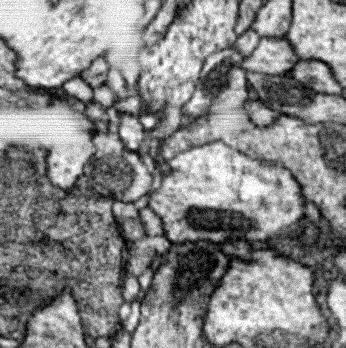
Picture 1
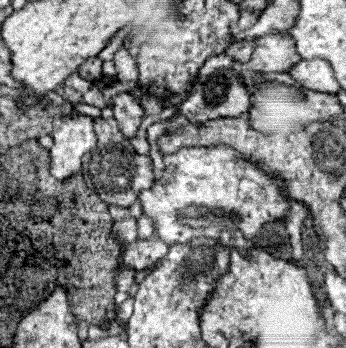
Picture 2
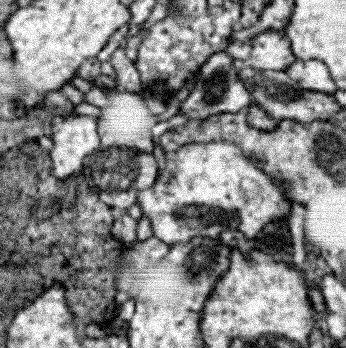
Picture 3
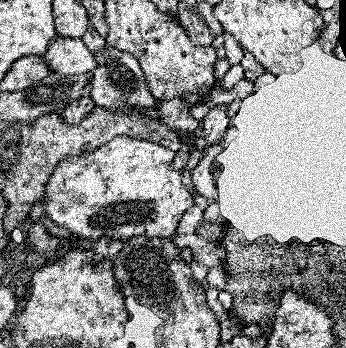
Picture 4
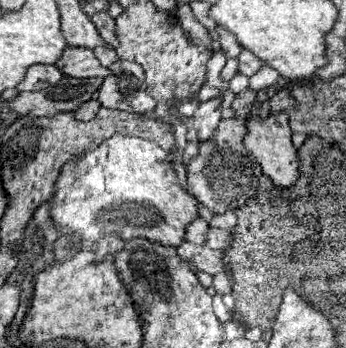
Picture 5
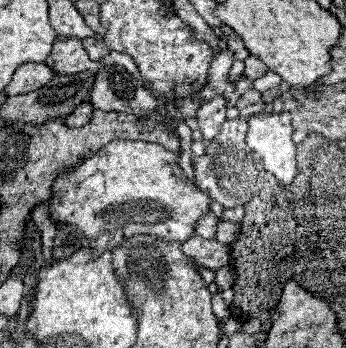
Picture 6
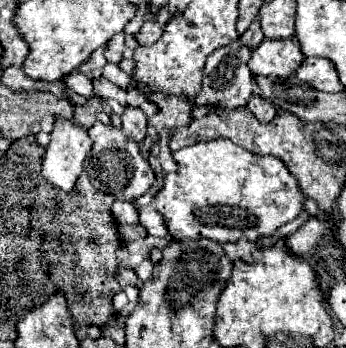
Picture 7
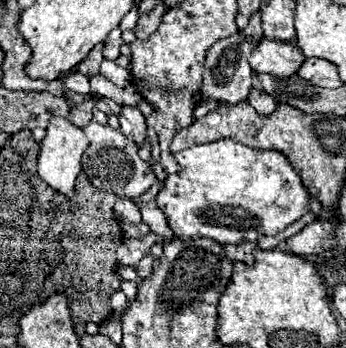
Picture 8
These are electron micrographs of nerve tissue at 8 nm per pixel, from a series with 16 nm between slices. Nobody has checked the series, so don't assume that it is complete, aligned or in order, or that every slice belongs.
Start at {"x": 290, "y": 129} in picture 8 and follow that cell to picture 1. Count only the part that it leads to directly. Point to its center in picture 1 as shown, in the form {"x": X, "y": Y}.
{"x": 326, "y": 157}

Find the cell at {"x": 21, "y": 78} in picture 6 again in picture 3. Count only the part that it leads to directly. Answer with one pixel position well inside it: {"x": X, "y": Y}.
{"x": 315, "y": 75}

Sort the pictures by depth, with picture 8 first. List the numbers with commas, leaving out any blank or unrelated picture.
8, 7, 4, 1, 5, 6, 2, 3

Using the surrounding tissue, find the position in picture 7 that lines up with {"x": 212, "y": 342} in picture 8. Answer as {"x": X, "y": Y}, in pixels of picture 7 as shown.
{"x": 212, "y": 343}

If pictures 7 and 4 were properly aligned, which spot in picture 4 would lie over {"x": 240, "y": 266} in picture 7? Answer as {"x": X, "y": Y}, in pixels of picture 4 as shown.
{"x": 104, "y": 268}

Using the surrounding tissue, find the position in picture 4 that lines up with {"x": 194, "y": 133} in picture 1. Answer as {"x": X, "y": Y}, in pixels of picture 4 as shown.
{"x": 146, "y": 127}

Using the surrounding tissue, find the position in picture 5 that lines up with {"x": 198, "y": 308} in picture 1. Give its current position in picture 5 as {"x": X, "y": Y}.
{"x": 145, "y": 313}

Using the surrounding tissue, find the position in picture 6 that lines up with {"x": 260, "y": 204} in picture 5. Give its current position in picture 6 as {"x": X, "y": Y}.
{"x": 264, "y": 201}

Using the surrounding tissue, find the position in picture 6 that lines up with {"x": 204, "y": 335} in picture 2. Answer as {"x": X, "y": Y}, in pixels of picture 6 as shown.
{"x": 134, "y": 340}

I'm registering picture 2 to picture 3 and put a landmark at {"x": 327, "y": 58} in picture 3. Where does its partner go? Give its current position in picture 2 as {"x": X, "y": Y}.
{"x": 331, "y": 57}

